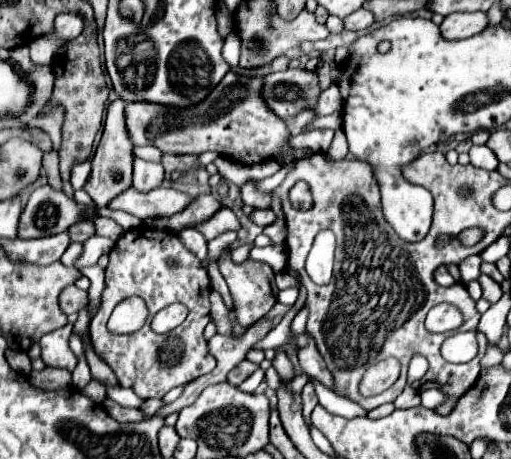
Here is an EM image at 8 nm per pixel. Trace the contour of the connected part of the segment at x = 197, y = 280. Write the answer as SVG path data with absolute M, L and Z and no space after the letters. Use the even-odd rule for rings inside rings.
M139 227L127 231L111 249L109 265L105 269L105 289L101 295L101 309L91 321L93 343L101 345L95 349L97 355L115 371L123 387L131 387L141 399L157 397L161 399L167 391L177 385L185 385L199 375L215 369L215 357L209 353L209 345L203 337L209 317L209 293L211 281L203 263L193 255L181 239L167 231L153 231L149 227ZM169 259L179 259L179 267L169 267ZM125 297L141 297L149 307L149 319L153 319L161 309L171 303L183 303L189 309L187 319L169 333L155 333L151 323L133 335L113 335L107 331L107 319L115 305Z

